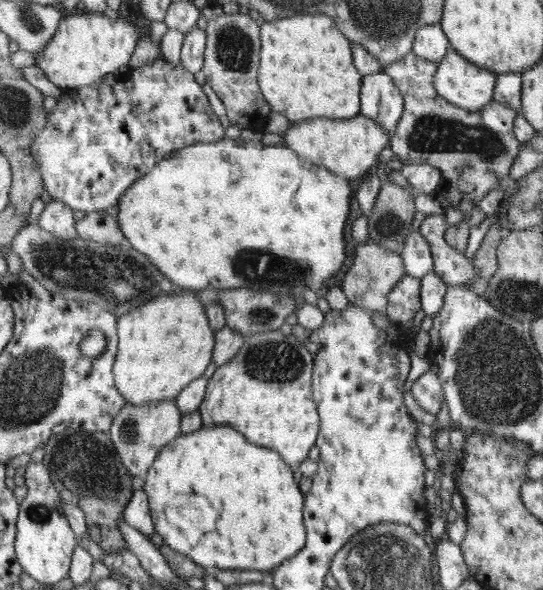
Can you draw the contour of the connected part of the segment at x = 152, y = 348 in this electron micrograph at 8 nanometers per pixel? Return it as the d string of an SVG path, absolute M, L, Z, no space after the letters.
M192 290L172 293L160 295L153 299L154 303L130 310L119 318L120 341L114 377L127 403L144 405L150 401L175 400L190 383L204 376L213 363L217 336L210 327L205 303Z

